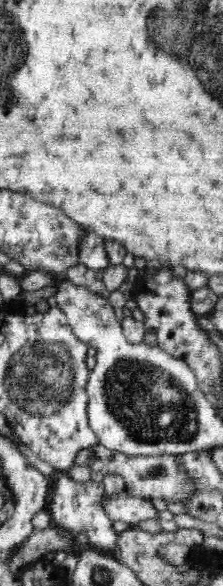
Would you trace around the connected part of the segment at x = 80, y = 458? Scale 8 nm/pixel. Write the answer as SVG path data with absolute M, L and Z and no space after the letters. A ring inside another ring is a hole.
M94 444L81 448L73 460L73 466L86 466L92 474L115 474L124 481L126 492L130 496L138 496L148 500L164 500L164 502L172 502L172 504L188 504L196 490L196 480L190 477L190 473L182 467L180 463L180 455L127 455L126 453L112 450L102 444Z

